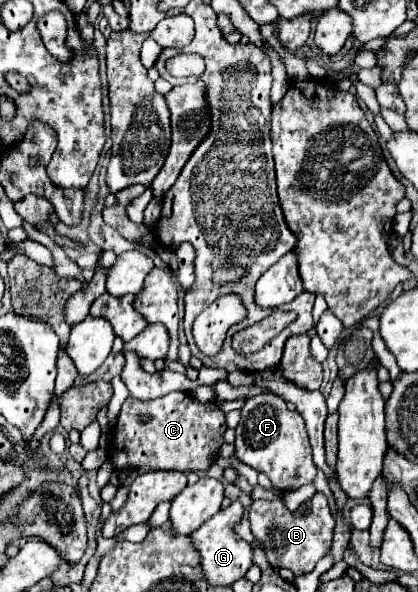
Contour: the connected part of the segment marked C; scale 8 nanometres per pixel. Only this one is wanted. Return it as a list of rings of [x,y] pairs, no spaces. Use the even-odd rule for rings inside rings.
[[[170,392],[162,398],[146,402],[132,396],[126,398],[118,420],[112,426],[108,448],[108,458],[114,470],[124,474],[116,496],[110,500],[112,510],[120,510],[126,504],[130,482],[134,482],[134,478],[140,474],[164,468],[182,472],[206,472],[216,462],[216,454],[224,444],[226,428],[226,412],[216,406],[216,400],[198,402],[190,392]],[[140,414],[148,414],[148,420],[142,422]]]

